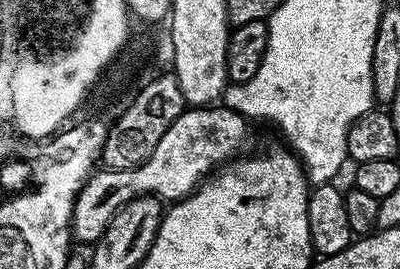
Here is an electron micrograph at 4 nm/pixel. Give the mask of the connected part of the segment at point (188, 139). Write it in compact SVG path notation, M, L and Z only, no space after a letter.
M222 103L184 108L169 131L161 135L161 143L157 143L155 153L149 160L132 169L103 167L91 173L74 202L74 240L98 241L105 227L109 227L109 219L113 219L119 208L135 197L154 195L164 202L174 203L191 196L208 174L228 164L243 151L241 149L249 137L248 125L245 117Z

